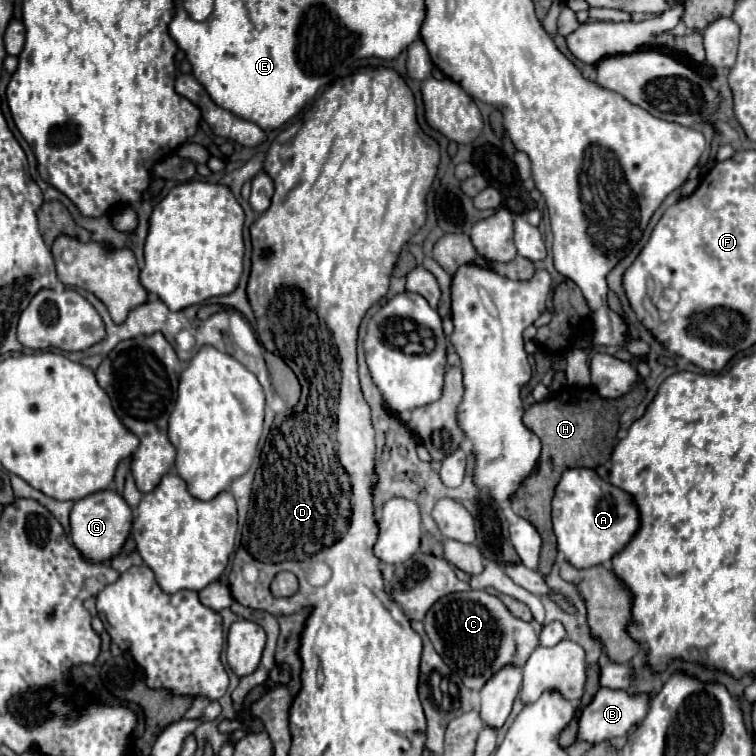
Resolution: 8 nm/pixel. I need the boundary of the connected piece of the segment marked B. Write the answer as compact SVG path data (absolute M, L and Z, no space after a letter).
M601 688L597 692L597 696L593 698L593 702L581 712L579 718L579 742L603 742L615 736L625 736L631 726L639 724L647 712L649 712L649 702L651 702L651 694L647 692L637 692L637 694L629 694L627 690L611 690L611 688Z

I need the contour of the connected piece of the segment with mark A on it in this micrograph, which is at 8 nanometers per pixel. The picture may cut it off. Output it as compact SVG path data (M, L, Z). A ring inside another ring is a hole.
M569 468L563 472L553 498L553 532L559 552L575 568L609 562L637 534L639 524L639 508L631 494L609 484L591 468Z

